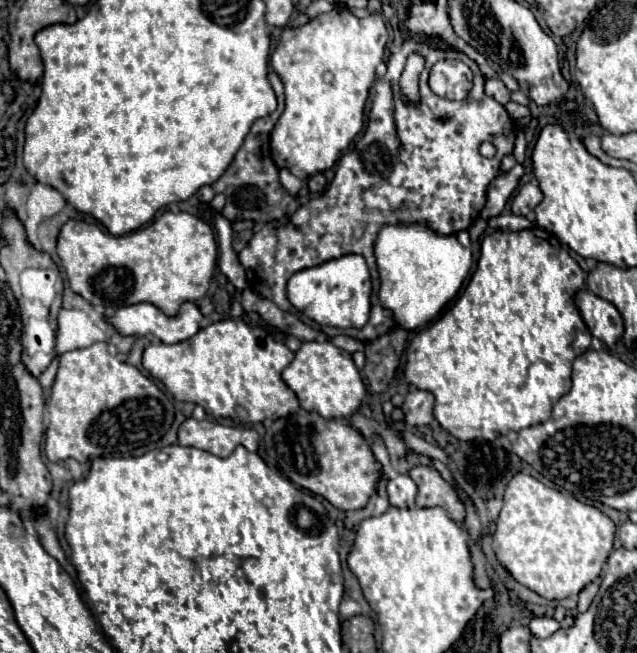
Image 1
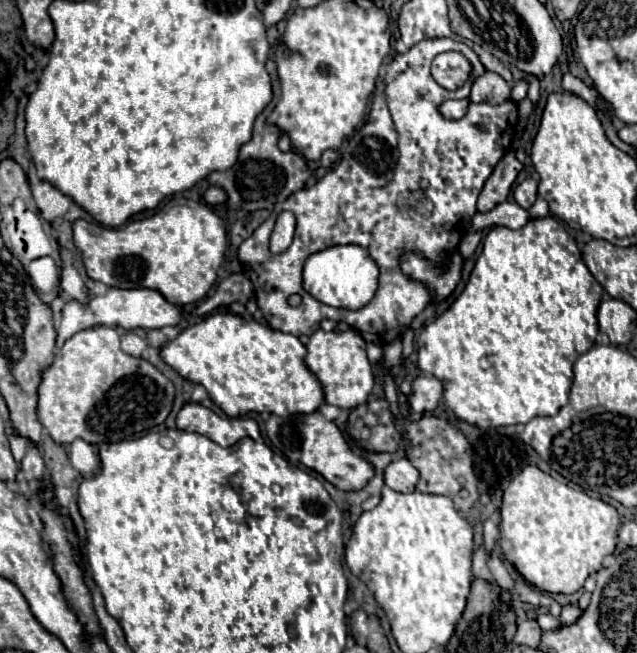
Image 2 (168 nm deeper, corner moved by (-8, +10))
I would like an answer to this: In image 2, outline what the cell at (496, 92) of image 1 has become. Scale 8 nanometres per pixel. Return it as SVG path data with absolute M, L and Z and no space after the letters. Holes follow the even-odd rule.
M485 72L483 76L473 80L469 100L471 102L489 102L489 104L501 104L511 96L509 84L499 74Z

